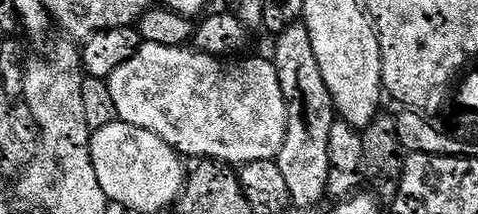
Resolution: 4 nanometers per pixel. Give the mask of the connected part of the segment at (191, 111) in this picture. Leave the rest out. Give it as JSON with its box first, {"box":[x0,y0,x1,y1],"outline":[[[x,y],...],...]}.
{"box":[107,46,290,169],"outline":[[[142,46],[126,63],[119,65],[107,80],[116,118],[157,135],[178,155],[214,159],[240,169],[255,161],[276,160],[285,139],[290,108],[285,108],[282,76],[273,61],[249,59],[238,67],[224,67],[220,58],[185,47]]]}

